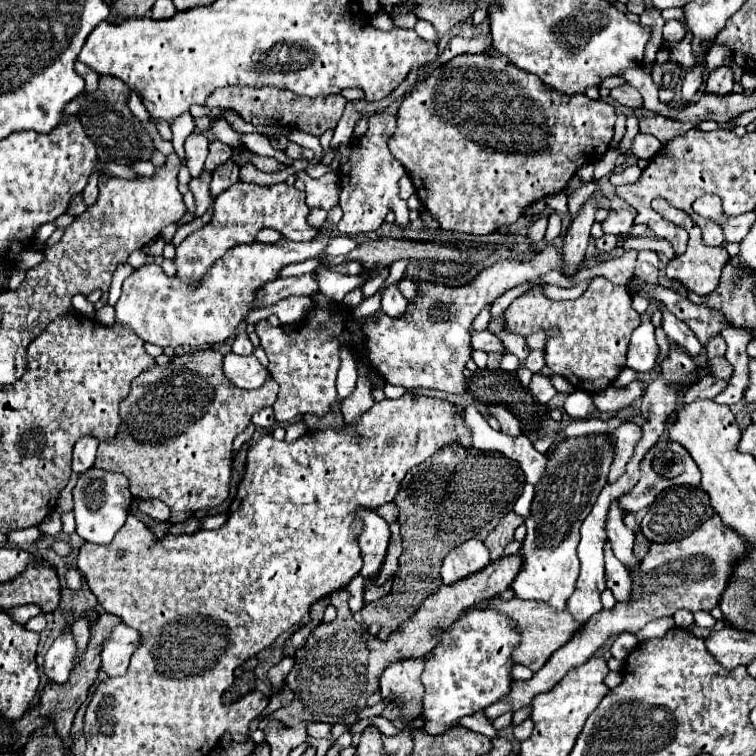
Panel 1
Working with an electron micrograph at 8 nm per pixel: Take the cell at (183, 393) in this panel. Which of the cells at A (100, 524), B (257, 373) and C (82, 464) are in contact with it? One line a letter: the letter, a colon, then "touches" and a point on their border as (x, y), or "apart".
A: touches (119, 473)
B: touches (232, 383)
C: touches (96, 453)

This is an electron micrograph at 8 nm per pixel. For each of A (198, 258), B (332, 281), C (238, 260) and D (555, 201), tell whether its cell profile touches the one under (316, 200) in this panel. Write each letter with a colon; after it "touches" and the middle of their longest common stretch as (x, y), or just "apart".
A: touches (305, 200)
B: apart
C: apart
D: apart

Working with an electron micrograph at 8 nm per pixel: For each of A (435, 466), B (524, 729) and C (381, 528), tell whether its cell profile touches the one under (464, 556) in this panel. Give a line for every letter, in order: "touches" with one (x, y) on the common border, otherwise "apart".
A: touches (450, 551)
B: apart
C: apart

